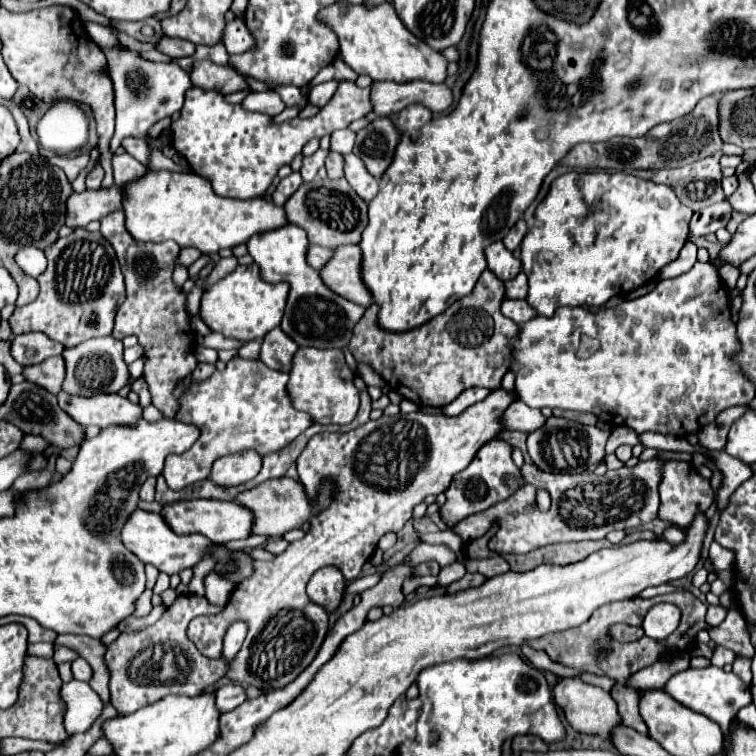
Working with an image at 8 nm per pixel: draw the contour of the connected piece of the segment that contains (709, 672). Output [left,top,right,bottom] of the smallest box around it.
[662,666,752,738]

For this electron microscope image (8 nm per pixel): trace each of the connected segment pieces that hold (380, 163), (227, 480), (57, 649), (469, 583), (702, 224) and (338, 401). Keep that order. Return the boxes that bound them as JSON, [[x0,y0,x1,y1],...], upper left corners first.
[[354,116,400,178],[208,452,262,488],[54,644,78,664],[446,572,486,594],[690,200,730,236],[288,348,360,424]]

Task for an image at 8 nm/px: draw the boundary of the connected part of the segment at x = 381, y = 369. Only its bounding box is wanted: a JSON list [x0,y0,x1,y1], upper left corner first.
[348,270,518,408]

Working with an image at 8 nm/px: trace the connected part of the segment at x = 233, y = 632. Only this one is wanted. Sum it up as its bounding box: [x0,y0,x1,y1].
[106,594,248,714]

